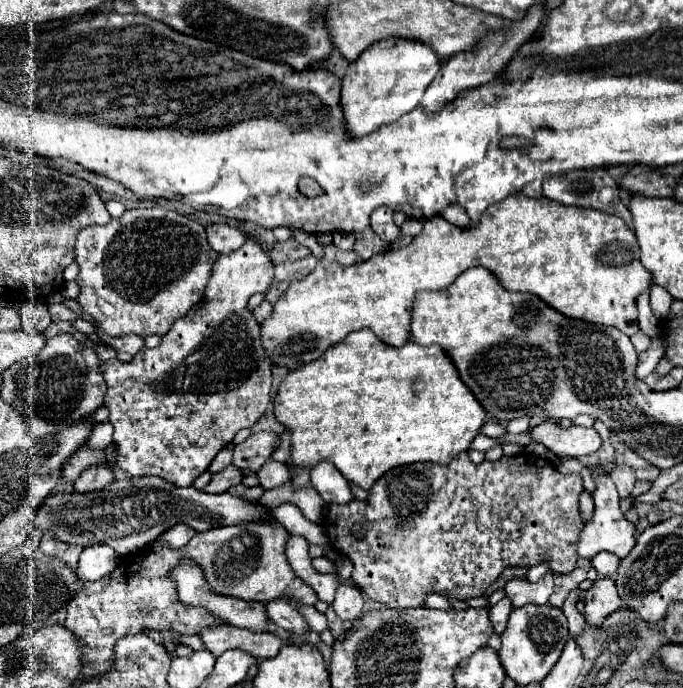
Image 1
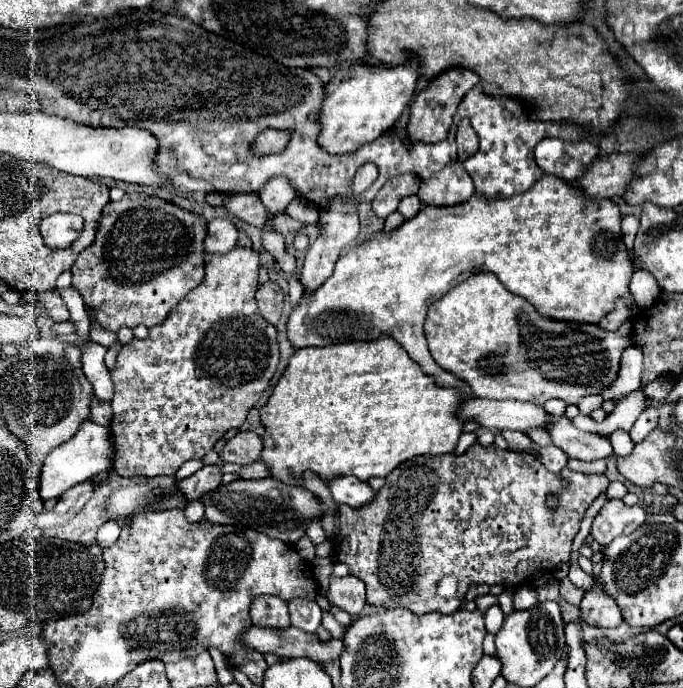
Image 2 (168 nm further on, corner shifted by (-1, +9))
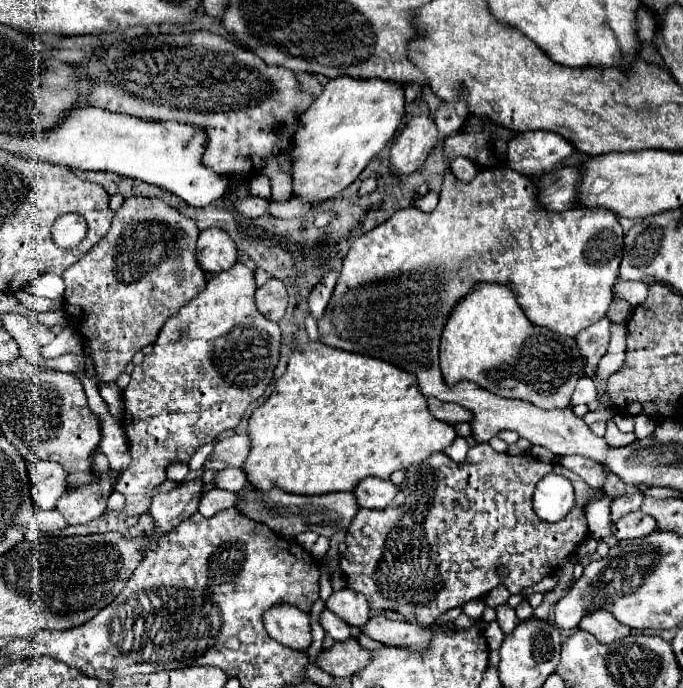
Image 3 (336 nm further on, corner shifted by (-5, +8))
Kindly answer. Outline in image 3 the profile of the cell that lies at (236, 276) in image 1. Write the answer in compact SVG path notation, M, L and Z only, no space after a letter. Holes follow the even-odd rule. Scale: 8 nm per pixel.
M236 262L230 270L224 270L224 272L216 272L212 274L212 278L208 280L206 288L196 296L192 298L180 312L172 314L166 324L162 326L156 342L154 342L154 350L150 356L144 356L144 360L134 366L134 372L132 372L132 380L130 384L126 386L124 390L124 416L122 416L122 424L124 424L124 430L126 430L126 436L128 436L128 442L130 442L130 454L132 454L132 462L130 466L120 474L120 480L116 484L116 490L122 492L122 494L146 494L150 492L152 488L160 486L162 482L166 482L166 468L170 464L188 464L188 460L192 458L192 454L208 444L208 442L214 442L224 430L228 428L236 428L246 412L246 408L256 402L264 390L268 388L270 380L272 380L272 374L274 374L274 368L278 364L278 358L280 358L280 326L268 318L264 318L260 314L260 310L256 308L256 302L254 302L254 294L256 294L256 282L254 282L254 272L242 264L242 262Z

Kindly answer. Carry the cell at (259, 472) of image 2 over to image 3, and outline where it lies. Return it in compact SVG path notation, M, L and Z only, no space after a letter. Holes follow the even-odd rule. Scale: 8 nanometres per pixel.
M240 468L220 470L216 476L216 486L230 490L230 492L240 492L246 486L246 474Z

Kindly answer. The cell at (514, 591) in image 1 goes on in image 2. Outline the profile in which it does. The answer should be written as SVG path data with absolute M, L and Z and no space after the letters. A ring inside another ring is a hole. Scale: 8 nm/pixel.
M520 585L518 591L514 593L514 609L520 611L520 609L530 609L532 605L538 603L538 595L532 587L528 585Z

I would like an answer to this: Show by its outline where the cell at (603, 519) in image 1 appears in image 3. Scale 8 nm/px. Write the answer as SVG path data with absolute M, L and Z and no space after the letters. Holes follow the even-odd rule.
M640 510L624 514L618 522L612 524L612 536L616 536L618 540L638 538L650 534L650 530L656 530L656 520L652 516L642 514Z

